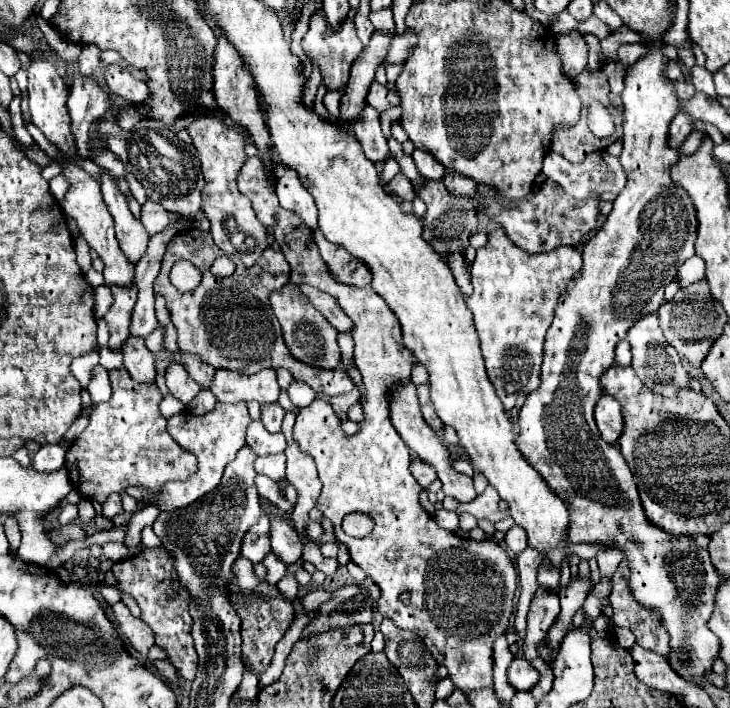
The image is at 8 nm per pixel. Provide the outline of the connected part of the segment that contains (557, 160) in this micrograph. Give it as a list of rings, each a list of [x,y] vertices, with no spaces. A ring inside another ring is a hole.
[[[594,150],[586,156],[586,160],[582,160],[580,164],[572,164],[568,160],[564,160],[562,156],[550,152],[546,156],[546,162],[544,162],[544,168],[542,168],[542,174],[554,182],[558,182],[568,194],[572,194],[574,198],[586,198],[588,194],[596,192],[596,194],[602,194],[602,192],[612,192],[612,194],[620,194],[622,188],[626,186],[628,182],[628,176],[620,164],[620,160],[616,156],[612,156],[610,152],[606,150]]]

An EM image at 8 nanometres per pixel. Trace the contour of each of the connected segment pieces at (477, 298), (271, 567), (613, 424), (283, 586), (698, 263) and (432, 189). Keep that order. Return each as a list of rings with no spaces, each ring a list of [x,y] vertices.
[[[504,230],[490,232],[488,244],[478,248],[470,272],[474,292],[466,304],[474,314],[474,328],[480,338],[488,378],[506,410],[516,406],[520,394],[526,396],[538,390],[546,330],[554,318],[560,294],[580,268],[582,256],[576,248],[562,246],[552,254],[526,254]]]
[[[274,552],[266,554],[266,558],[262,560],[262,564],[268,568],[268,572],[272,572],[272,582],[270,584],[276,584],[286,574],[286,564]]]
[[[600,394],[598,402],[596,402],[594,418],[596,418],[596,426],[602,434],[602,438],[606,438],[606,442],[616,444],[618,434],[622,432],[622,412],[620,412],[618,400],[608,394]]]
[[[286,574],[276,586],[278,586],[278,588],[282,590],[282,594],[286,594],[286,598],[290,598],[290,600],[294,600],[294,598],[298,596],[298,580],[296,580],[294,574]]]
[[[692,256],[690,260],[686,260],[680,268],[678,268],[678,274],[676,274],[676,282],[678,286],[684,290],[696,282],[702,282],[706,278],[706,272],[704,272],[704,260],[700,256]]]
[[[426,178],[426,182],[422,184],[412,184],[416,196],[426,204],[426,214],[424,214],[424,230],[422,230],[422,238],[440,252],[440,256],[446,256],[444,252],[448,250],[448,256],[452,254],[454,248],[466,248],[470,244],[470,236],[478,232],[478,208],[476,208],[476,200],[474,198],[466,198],[466,196],[454,196],[444,180],[430,180]]]

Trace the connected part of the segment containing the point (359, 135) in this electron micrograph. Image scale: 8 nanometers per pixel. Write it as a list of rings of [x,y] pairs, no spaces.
[[[366,106],[362,118],[352,124],[352,130],[354,130],[356,140],[362,144],[362,150],[368,160],[372,160],[374,164],[380,164],[388,158],[388,154],[390,154],[388,140],[384,138],[382,130],[380,130],[378,110],[374,110],[372,106]]]

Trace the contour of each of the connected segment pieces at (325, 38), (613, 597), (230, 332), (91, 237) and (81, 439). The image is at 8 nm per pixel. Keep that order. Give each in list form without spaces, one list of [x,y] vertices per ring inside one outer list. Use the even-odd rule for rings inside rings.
[[[318,10],[318,12],[314,12],[312,18],[310,18],[310,28],[308,28],[308,32],[304,34],[302,48],[304,48],[304,54],[310,56],[310,60],[320,68],[324,86],[326,86],[328,90],[340,90],[340,92],[342,92],[342,90],[346,88],[346,82],[348,82],[350,66],[352,66],[354,58],[362,52],[362,42],[360,42],[360,38],[356,36],[354,22],[352,22],[350,18],[344,18],[344,20],[342,20],[342,26],[338,26],[338,30],[334,30],[334,28],[330,28],[330,24],[326,22],[324,12]]]
[[[624,558],[612,576],[614,584],[610,594],[610,604],[614,608],[612,620],[616,626],[630,628],[636,636],[638,646],[666,656],[670,652],[670,646],[666,628],[662,624],[662,616],[658,610],[652,608],[646,610],[646,606],[638,606],[636,598],[632,596],[628,580],[630,580],[630,564]]]
[[[186,228],[168,242],[166,254],[162,258],[162,268],[154,282],[154,292],[162,294],[166,300],[166,308],[178,332],[178,348],[182,352],[200,354],[202,360],[214,368],[236,370],[242,374],[254,374],[264,368],[286,368],[296,380],[306,382],[318,394],[324,394],[324,398],[346,394],[354,388],[354,382],[346,370],[324,370],[308,366],[296,360],[284,344],[282,330],[268,302],[270,292],[274,292],[274,288],[282,288],[290,278],[290,266],[280,250],[266,248],[252,268],[236,262],[236,270],[228,278],[218,278],[210,272],[216,256],[224,256],[224,252],[214,246],[210,232]],[[180,260],[192,262],[202,272],[200,286],[190,292],[180,292],[170,282],[170,270]]]
[[[60,162],[60,164],[62,164],[62,174],[70,180],[70,190],[64,196],[64,200],[60,202],[60,206],[66,212],[66,216],[70,216],[72,220],[76,220],[82,238],[102,258],[102,262],[106,266],[104,268],[104,280],[106,282],[134,282],[134,270],[136,270],[136,266],[126,258],[126,254],[118,246],[118,240],[116,240],[116,234],[114,234],[114,222],[110,218],[110,212],[108,212],[104,200],[102,200],[100,182],[94,180],[92,176],[88,176],[78,166],[64,164],[64,162]]]
[[[126,368],[110,370],[110,382],[112,398],[94,406],[90,424],[66,452],[66,470],[82,498],[102,504],[112,492],[122,494],[130,486],[144,488],[150,496],[158,496],[166,482],[182,482],[194,476],[198,458],[166,432],[166,418],[158,410],[158,402],[162,400],[158,386],[134,382]]]

